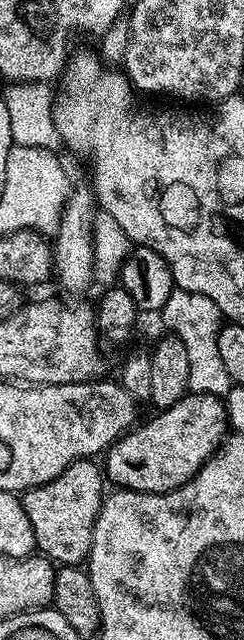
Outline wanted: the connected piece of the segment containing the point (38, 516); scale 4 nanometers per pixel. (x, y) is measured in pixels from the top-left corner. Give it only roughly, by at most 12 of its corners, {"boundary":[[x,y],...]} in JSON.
{"boundary":[[76,460],[21,493],[37,551],[89,557],[104,472]]}

